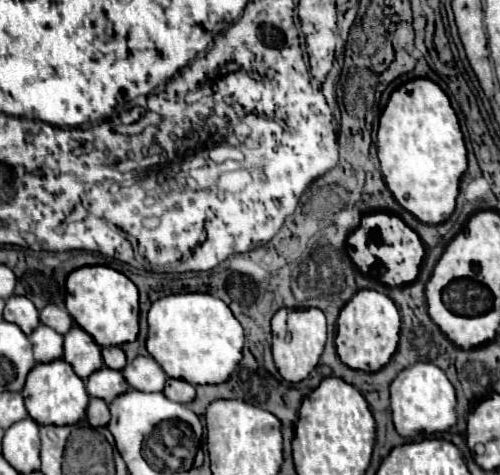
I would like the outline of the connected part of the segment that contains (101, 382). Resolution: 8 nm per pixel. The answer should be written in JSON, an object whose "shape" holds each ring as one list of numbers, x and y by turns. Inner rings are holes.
{"shape":[[102,367,102,369,94,371,86,381,86,391,92,397,104,399,106,403,110,403,114,397,122,395,126,389,128,389,128,383,122,377,122,373,114,371,114,369,108,369,108,367]]}

